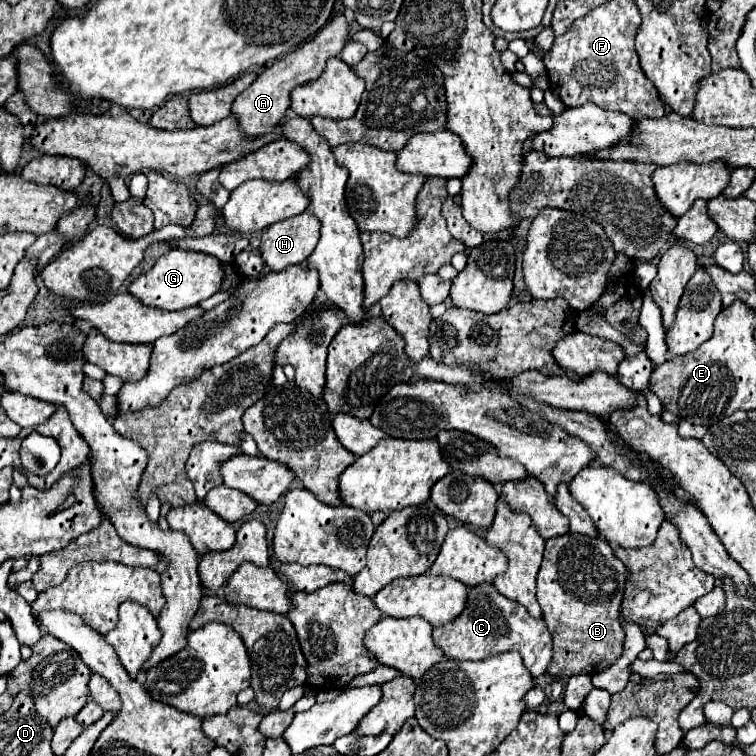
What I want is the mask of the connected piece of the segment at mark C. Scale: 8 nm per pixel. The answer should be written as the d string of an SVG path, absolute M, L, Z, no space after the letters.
M492 583L470 587L466 607L460 617L452 619L446 625L434 627L432 635L436 647L440 647L450 659L476 661L506 651L518 651L532 677L546 673L546 667L552 661L552 635L544 619L532 619L520 603L514 603L512 599L500 595Z

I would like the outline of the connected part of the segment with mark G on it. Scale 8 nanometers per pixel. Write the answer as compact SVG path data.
M170 249L166 251L146 273L138 275L130 285L128 293L140 299L140 303L162 309L162 311L180 311L184 307L194 307L200 301L208 299L220 289L224 271L216 257L196 251L184 251L184 249Z

